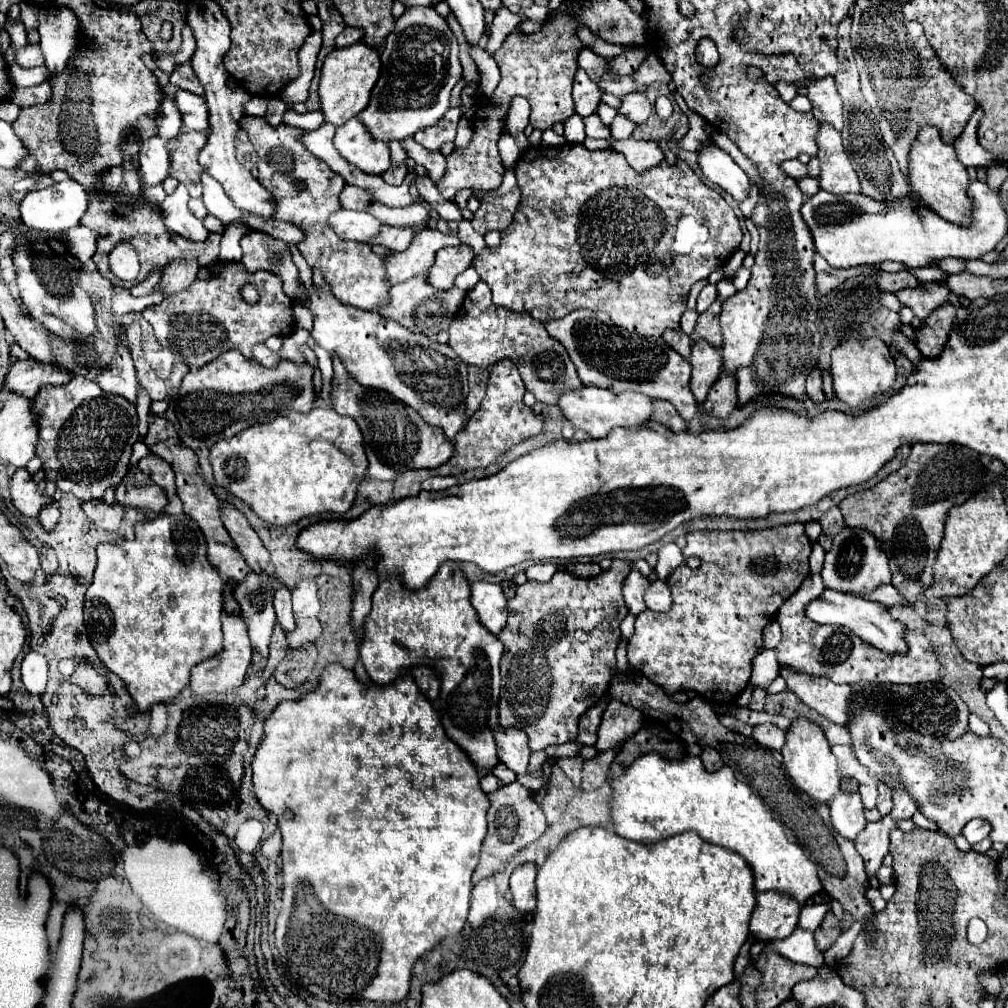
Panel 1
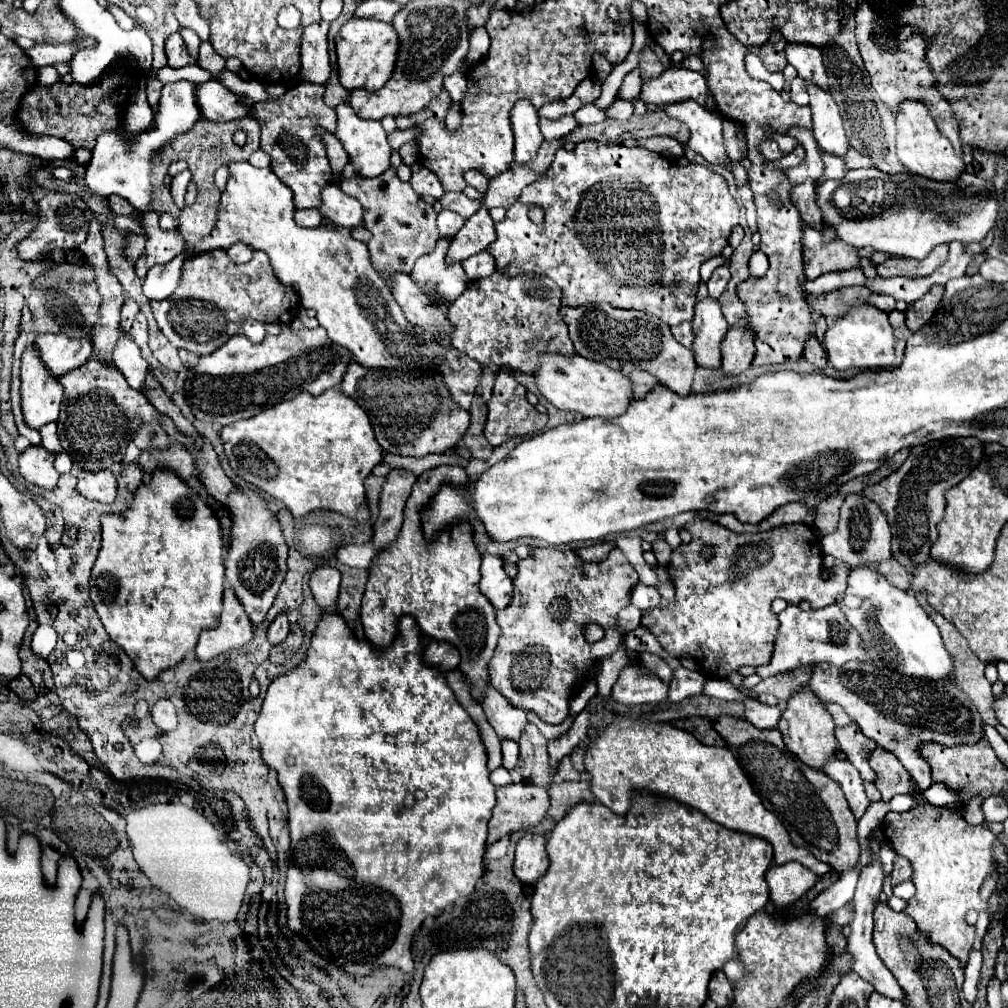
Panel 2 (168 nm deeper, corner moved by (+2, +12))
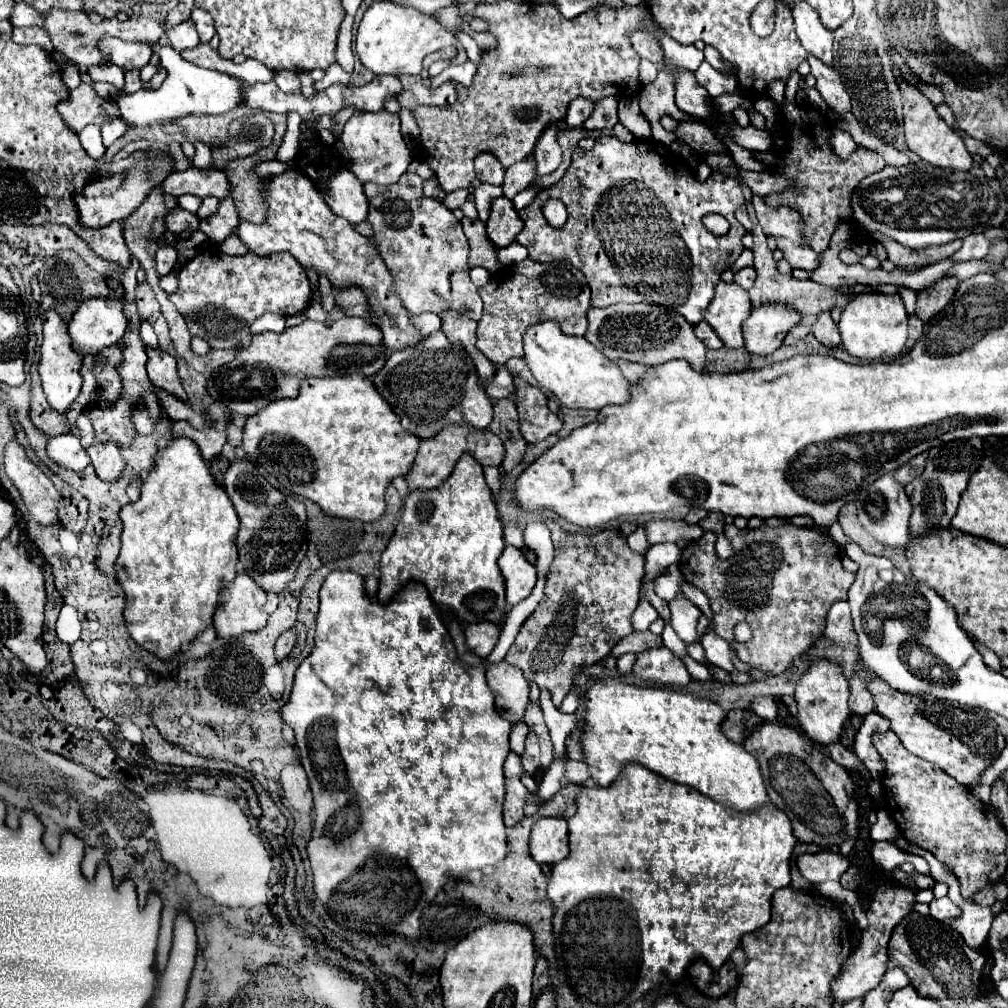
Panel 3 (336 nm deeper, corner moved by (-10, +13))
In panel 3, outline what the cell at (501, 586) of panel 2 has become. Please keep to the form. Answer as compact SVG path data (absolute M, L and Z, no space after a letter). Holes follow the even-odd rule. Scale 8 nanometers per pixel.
M505 546L501 558L499 558L499 570L505 578L505 590L507 590L507 602L519 604L521 600L525 600L533 586L535 586L535 576L537 570L533 564L529 564L521 550L513 548L513 546Z

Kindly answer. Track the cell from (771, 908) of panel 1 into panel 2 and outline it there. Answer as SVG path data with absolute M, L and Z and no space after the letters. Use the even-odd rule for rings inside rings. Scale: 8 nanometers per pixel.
M797 861L773 865L767 871L767 885L771 889L771 901L775 907L787 907L799 901L815 883L817 875L811 869L805 869Z

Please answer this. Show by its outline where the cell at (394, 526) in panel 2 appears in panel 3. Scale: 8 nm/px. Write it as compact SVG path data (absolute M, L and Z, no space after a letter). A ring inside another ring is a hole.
M453 426L453 428L443 428L439 434L435 434L433 438L429 440L423 440L419 450L417 450L417 456L415 456L415 462L413 462L413 468L411 472L405 476L407 480L407 486L409 486L409 492L415 492L415 490L431 490L431 488L437 488L447 476L449 472L453 470L455 462L463 456L463 454L473 454L475 460L481 464L481 466L501 466L501 456L503 456L503 448L501 448L501 440L497 436L493 436L489 430L475 430L475 428L469 428L469 426Z

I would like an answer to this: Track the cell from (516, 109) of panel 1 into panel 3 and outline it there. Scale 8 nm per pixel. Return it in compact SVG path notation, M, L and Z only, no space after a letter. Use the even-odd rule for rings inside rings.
M551 124L535 144L533 158L537 162L537 174L539 176L551 174L561 164L561 146L557 144L559 130L561 130L561 124Z

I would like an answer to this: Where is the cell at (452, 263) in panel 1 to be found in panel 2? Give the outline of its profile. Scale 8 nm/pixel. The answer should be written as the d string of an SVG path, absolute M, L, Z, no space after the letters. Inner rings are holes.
M481 207L473 217L465 221L461 231L453 237L451 249L447 253L447 261L463 261L471 255L485 251L495 241L495 223L485 207Z

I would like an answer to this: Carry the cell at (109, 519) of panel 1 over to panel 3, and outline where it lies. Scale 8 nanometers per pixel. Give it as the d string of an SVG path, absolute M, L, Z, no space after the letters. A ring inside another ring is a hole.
M91 444L87 448L95 474L105 482L117 482L123 476L125 462L115 444Z

